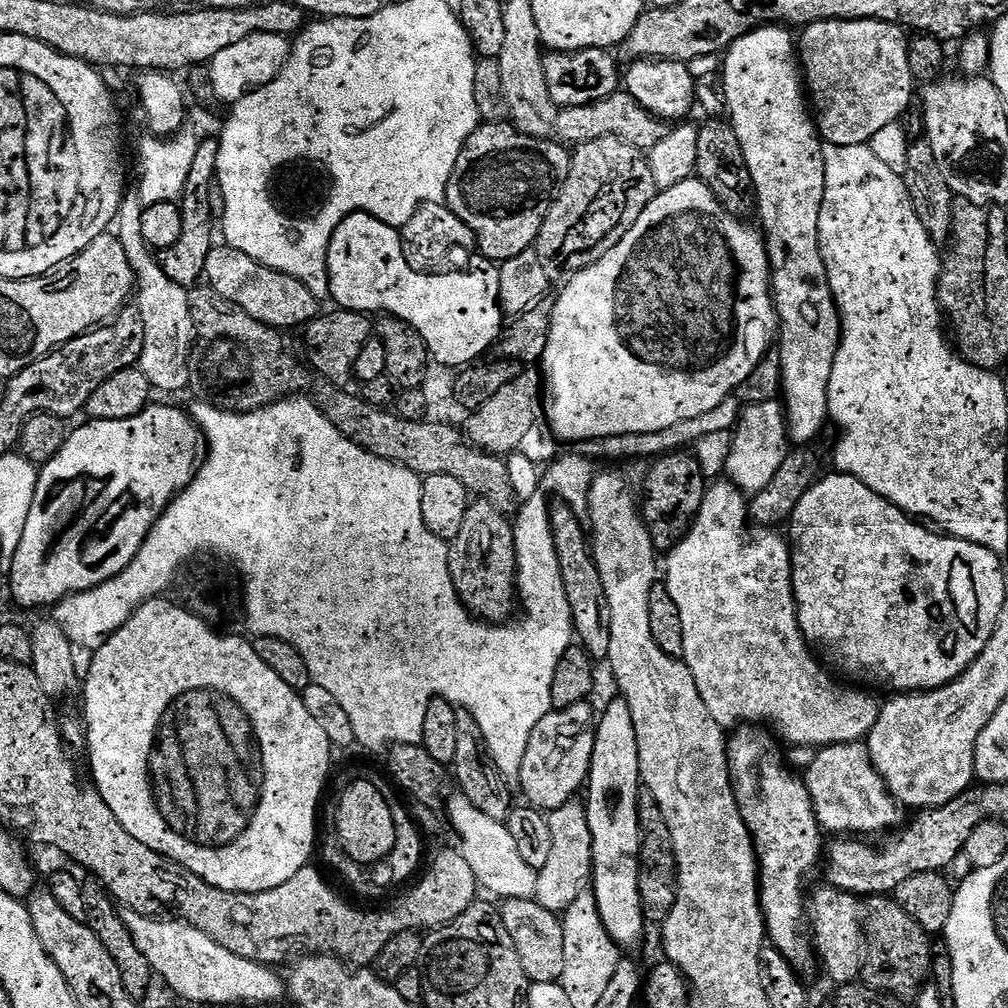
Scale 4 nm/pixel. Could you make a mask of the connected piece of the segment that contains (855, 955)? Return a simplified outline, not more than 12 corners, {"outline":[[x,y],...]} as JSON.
{"outline":[[823,886],[806,904],[818,960],[836,986],[864,970],[861,897]]}

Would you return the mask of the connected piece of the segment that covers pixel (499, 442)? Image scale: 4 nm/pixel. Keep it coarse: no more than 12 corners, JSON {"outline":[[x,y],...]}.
{"outline":[[527,369],[475,409],[469,443],[519,451],[537,425],[542,382]]}

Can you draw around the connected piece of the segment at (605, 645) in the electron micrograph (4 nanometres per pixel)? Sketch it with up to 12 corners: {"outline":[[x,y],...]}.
{"outline":[[548,513],[575,639],[607,661],[610,602],[585,521]]}

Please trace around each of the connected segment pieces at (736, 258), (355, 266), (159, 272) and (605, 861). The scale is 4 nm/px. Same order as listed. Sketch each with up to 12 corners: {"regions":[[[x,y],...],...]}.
{"regions":[[[699,178],[559,289],[557,441],[721,405],[778,321]],[[350,214],[328,247],[341,309],[397,316],[463,369],[506,324],[500,269],[419,272],[404,237]],[[125,195],[114,221],[140,292],[153,389],[192,380],[196,326],[185,285],[142,236],[145,204]],[[615,698],[596,725],[586,807],[599,913],[644,936],[640,755]]]}

